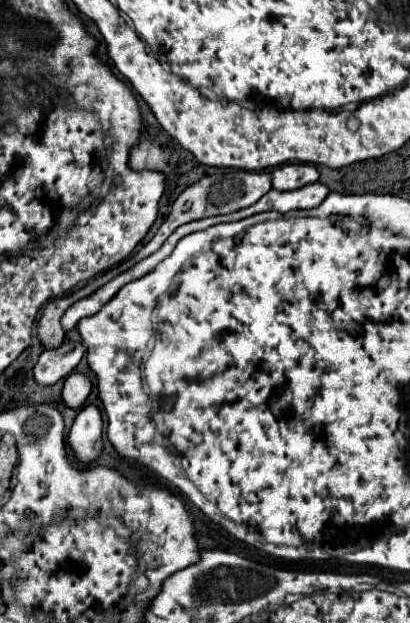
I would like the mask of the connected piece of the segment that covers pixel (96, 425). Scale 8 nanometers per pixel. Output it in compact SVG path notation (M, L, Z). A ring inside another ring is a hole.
M86 404L68 434L68 444L74 450L76 458L84 464L94 462L102 452L102 416L98 406Z

